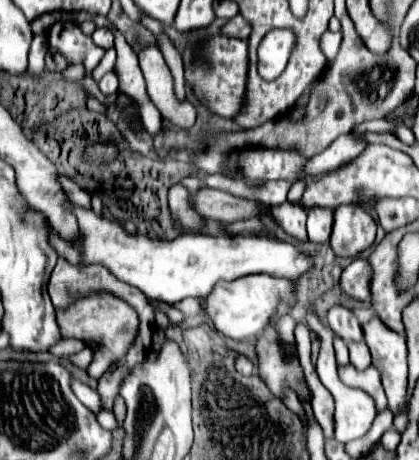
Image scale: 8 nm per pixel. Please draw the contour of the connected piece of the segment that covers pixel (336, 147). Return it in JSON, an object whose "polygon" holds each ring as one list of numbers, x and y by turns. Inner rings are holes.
{"polygon":[[344,134,338,136,324,152,316,154,314,158,310,158,304,166,306,174,320,174,320,172,328,172,338,168,344,160,350,160,354,156,358,156,362,152,364,144,360,140,354,140,352,134]]}

